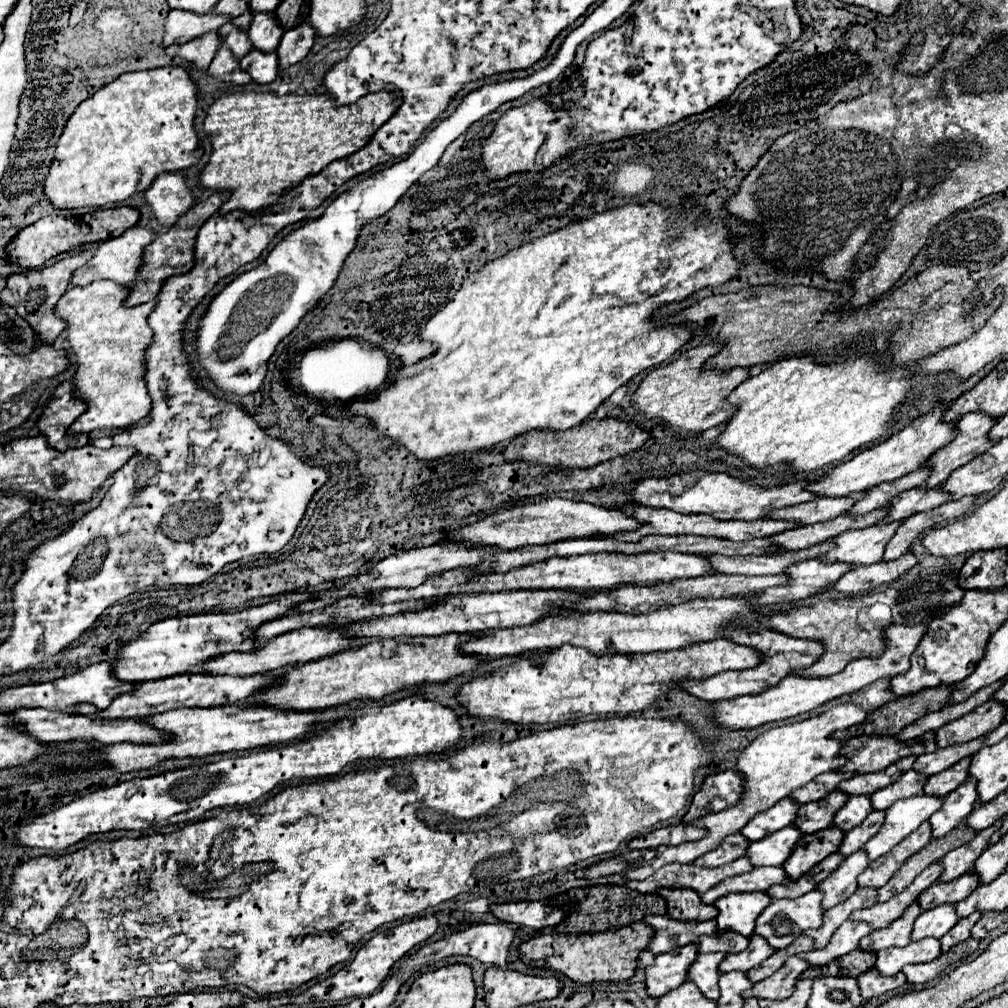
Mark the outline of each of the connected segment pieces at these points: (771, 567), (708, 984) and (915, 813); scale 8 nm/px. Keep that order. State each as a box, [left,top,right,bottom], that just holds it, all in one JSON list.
[[705,542,835,576],[687,952,725,1000],[863,794,943,860]]

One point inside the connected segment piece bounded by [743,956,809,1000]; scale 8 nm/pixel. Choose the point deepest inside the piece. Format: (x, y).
(780, 985)

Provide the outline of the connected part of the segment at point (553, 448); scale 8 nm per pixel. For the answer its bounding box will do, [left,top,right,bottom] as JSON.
[503,418,649,468]

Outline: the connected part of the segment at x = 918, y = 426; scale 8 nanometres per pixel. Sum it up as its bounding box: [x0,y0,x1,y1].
[807,404,957,496]

